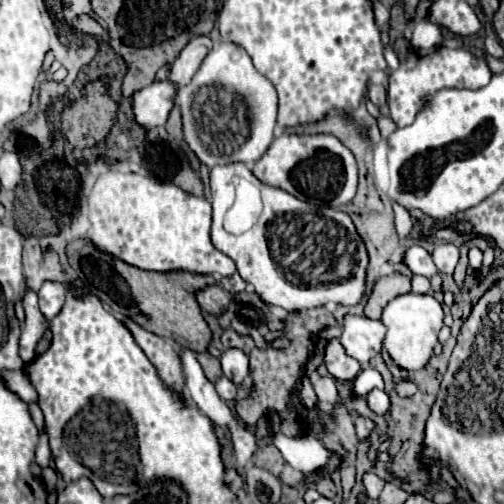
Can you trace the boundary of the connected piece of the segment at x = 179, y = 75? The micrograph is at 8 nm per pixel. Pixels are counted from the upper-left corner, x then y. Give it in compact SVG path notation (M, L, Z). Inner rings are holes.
M196 36L196 40L190 40L180 52L180 56L174 60L174 64L170 66L168 78L178 86L186 86L200 68L210 48L212 48L212 40L208 36Z

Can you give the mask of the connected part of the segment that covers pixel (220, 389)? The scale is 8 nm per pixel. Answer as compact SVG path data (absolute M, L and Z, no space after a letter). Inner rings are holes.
M222 376L218 382L216 382L216 392L220 394L222 400L234 400L236 394L238 394L238 388L232 384L232 380L228 380L226 376Z

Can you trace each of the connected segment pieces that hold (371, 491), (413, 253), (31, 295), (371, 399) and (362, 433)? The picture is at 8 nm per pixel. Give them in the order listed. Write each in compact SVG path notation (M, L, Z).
M364 472L362 484L364 484L364 490L366 490L368 498L378 498L382 488L384 488L384 482L374 472Z
M414 244L406 250L404 262L414 274L420 274L420 276L426 276L426 278L432 278L434 274L438 274L438 268L432 262L432 256L418 244Z
M30 290L24 292L24 314L26 318L24 318L24 328L20 336L20 358L28 364L34 360L34 350L38 340L48 330L48 320L38 308L36 292L30 292Z
M372 390L366 396L366 402L368 402L368 408L374 414L386 414L388 408L390 408L390 398L388 398L388 394L384 390Z
M358 416L358 418L354 420L354 426L356 426L356 434L358 434L360 440L368 438L368 436L372 434L372 430L374 430L374 422L368 420L368 418L362 418L362 416Z

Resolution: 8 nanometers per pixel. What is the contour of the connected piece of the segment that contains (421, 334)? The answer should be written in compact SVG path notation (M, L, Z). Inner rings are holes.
M408 292L404 296L398 296L396 300L392 300L382 314L382 324L386 326L386 338L384 338L384 348L388 350L392 362L398 368L404 370L422 370L428 360L432 358L434 346L438 342L438 332L442 328L442 306L434 296L420 296L414 292Z

